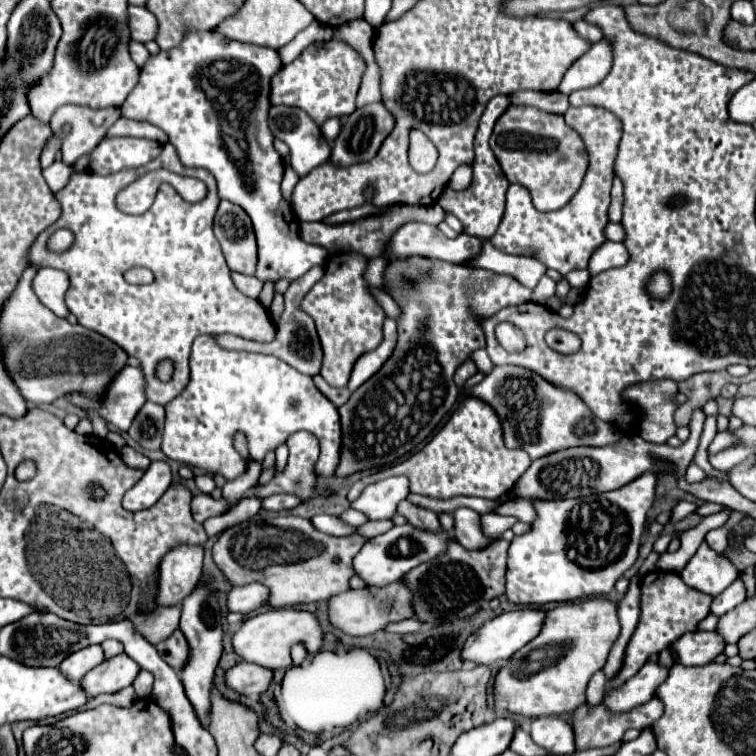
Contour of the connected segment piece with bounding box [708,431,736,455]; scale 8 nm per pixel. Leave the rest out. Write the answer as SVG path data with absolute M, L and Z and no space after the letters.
M724 431L724 433L718 433L718 435L714 437L714 441L710 443L710 447L708 447L708 455L726 449L726 447L730 447L732 443L736 443L736 439L732 439L730 433L726 433L726 431Z

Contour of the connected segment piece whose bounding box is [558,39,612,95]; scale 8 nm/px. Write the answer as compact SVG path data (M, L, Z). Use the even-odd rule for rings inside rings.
M602 39L572 63L562 83L558 85L558 91L562 95L570 95L572 91L594 87L608 75L610 67L612 67L612 49L610 43Z

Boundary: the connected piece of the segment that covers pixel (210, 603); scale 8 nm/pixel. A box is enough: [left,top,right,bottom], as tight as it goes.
[180,583,222,727]

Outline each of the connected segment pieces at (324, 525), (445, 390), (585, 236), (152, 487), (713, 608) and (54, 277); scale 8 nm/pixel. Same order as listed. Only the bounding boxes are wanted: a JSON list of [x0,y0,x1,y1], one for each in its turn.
[[310,515,354,535],[336,257,532,477],[490,107,622,275],[124,461,170,511],[710,579,746,617],[32,267,70,317]]

